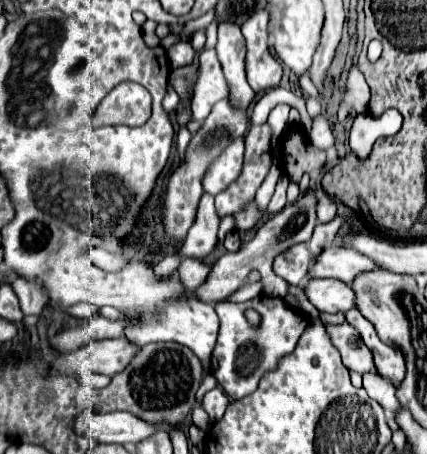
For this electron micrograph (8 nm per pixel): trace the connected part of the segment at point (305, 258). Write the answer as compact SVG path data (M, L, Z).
M296 244L294 248L288 248L278 260L274 260L274 272L282 276L290 284L302 284L310 268L310 252L306 244Z

